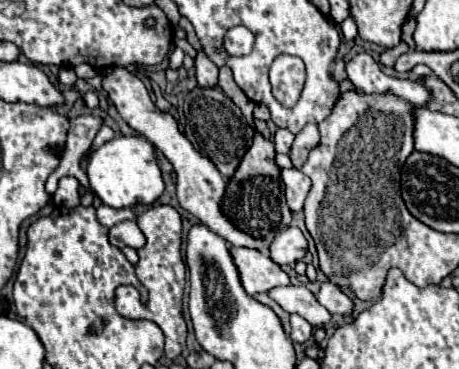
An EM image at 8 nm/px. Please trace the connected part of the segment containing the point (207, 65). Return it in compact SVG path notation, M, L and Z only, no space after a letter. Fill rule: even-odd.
M198 52L194 66L196 66L196 78L198 78L200 86L208 88L208 86L218 84L218 66L204 52Z

